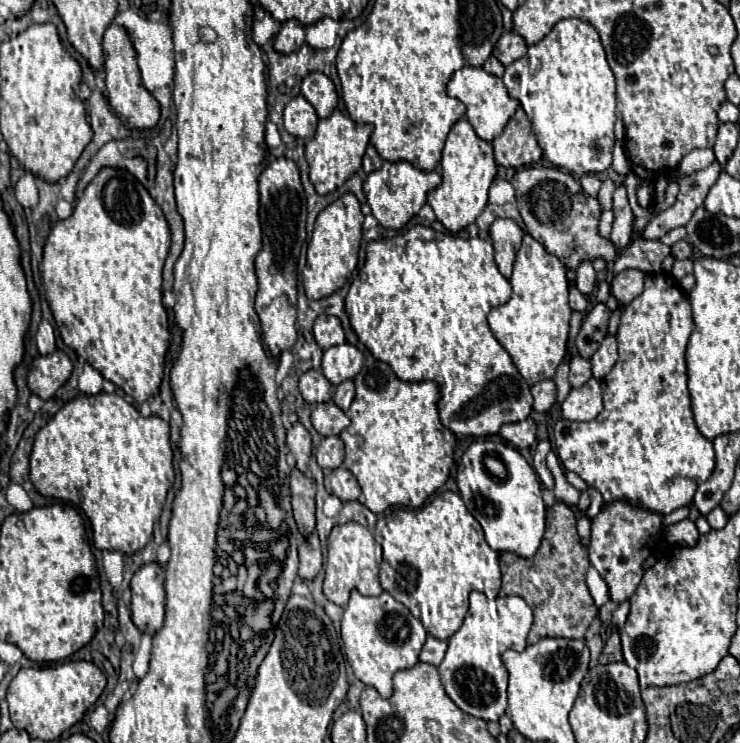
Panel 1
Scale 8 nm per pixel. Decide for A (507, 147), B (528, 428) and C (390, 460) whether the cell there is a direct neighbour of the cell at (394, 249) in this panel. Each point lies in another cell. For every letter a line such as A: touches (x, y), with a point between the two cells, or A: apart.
A: apart
B: touches (512, 422)
C: touches (421, 381)

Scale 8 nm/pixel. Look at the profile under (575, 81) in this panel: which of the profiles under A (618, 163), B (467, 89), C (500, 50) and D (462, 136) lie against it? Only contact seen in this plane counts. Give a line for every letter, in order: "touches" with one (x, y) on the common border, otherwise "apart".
A: touches (613, 147)
B: touches (509, 94)
C: touches (518, 58)
D: apart

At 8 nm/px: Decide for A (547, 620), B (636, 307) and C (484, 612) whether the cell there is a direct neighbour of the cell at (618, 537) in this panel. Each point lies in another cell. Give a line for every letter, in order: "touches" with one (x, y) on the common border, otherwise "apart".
A: touches (588, 555)
B: touches (635, 504)
C: apart

